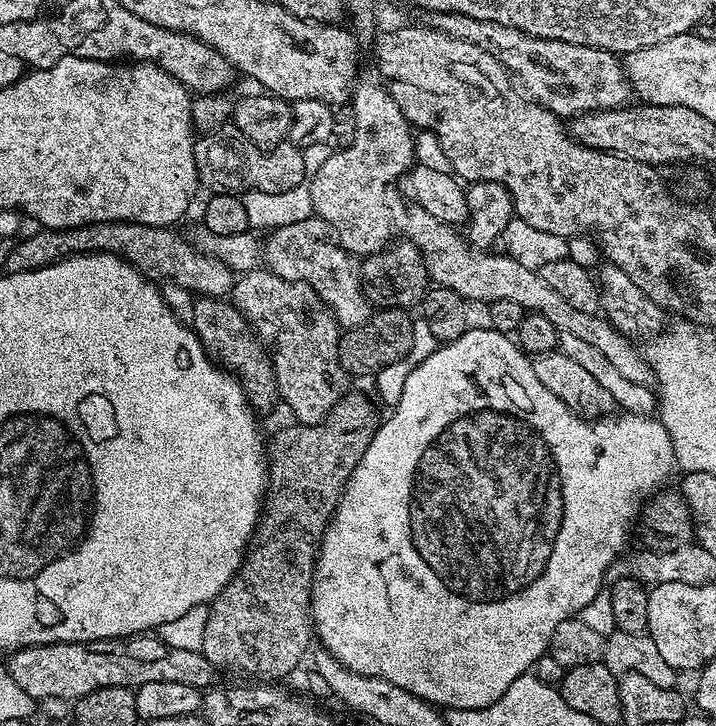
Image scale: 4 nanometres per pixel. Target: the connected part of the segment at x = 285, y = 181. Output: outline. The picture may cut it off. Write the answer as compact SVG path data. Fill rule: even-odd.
M231 122L213 132L203 133L196 140L194 162L199 183L215 194L278 194L294 190L294 186L305 183L306 180L304 153L297 145L285 142L267 150L259 148Z

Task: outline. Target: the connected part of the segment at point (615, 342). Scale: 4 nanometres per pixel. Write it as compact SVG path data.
M360 78L353 87L350 107L356 123L356 137L350 146L333 151L322 168L311 177L313 213L327 221L335 221L345 244L354 250L357 258L377 255L397 238L404 237L407 243L415 244L433 285L454 290L466 302L481 300L484 306L502 298L518 302L518 306L528 312L537 312L542 318L554 322L557 333L575 334L590 342L590 346L596 347L618 374L630 382L651 385L654 380L652 367L645 362L641 349L635 348L637 345L611 321L600 314L591 316L582 314L582 310L574 310L570 302L565 302L555 290L546 286L546 282L542 282L539 271L522 266L522 262L507 254L495 256L495 251L473 248L461 233L460 236L456 233L459 231L453 225L443 224L434 218L434 214L426 214L420 204L406 199L400 183L414 164L413 129L402 110L398 110L387 87L376 80Z

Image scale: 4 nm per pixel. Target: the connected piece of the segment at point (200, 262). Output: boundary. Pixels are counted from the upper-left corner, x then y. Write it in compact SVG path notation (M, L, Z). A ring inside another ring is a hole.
M111 220L110 222L98 222L97 224L83 224L77 228L46 228L36 230L29 240L24 240L19 245L13 247L12 252L6 258L2 266L5 273L25 272L34 270L42 266L50 266L59 260L65 260L67 256L77 256L87 252L109 252L123 260L129 260L134 267L140 271L143 276L148 277L153 282L170 282L178 283L184 286L186 290L196 296L214 296L224 298L231 293L234 283L234 273L232 267L226 262L222 262L217 256L208 256L200 251L191 239L183 240L171 227L159 228L158 226L146 226L138 222L122 222L121 220Z

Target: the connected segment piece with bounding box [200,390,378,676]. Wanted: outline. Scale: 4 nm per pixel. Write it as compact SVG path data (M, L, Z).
M352 390L345 394L333 406L330 414L326 414L326 418L322 423L302 424L292 422L289 428L282 429L273 440L271 437L267 441L268 483L262 501L262 515L257 523L256 531L252 533L248 550L244 553L244 560L240 563L239 570L236 571L228 585L212 600L208 609L208 621L205 626L204 641L202 641L200 648L200 651L203 652L207 660L212 661L217 666L223 666L223 664L241 664L244 668L257 668L260 672L277 672L280 676L294 671L299 666L300 659L308 652L308 643L313 643L314 640L314 629L310 621L312 619L312 573L316 571L316 554L324 537L324 532L328 529L328 522L335 514L340 496L344 493L344 485L347 484L352 471L358 466L358 462L366 454L366 450L372 441L372 435L376 433L377 427L378 419L376 420L376 412L372 409L371 402L366 397L359 396L355 390Z

